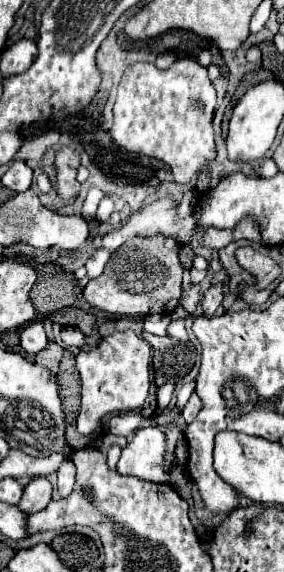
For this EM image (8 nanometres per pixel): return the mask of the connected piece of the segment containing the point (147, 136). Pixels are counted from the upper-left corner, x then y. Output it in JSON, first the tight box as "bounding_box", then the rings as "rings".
{"bounding_box":[110,59,216,183],"rings":[[[178,59],[168,69],[158,69],[152,63],[134,63],[122,75],[116,103],[114,103],[114,125],[110,129],[112,139],[118,147],[154,157],[170,165],[176,183],[188,183],[198,171],[206,171],[216,161],[214,145],[214,109],[216,109],[216,89],[208,79],[206,67],[194,59]]]}

